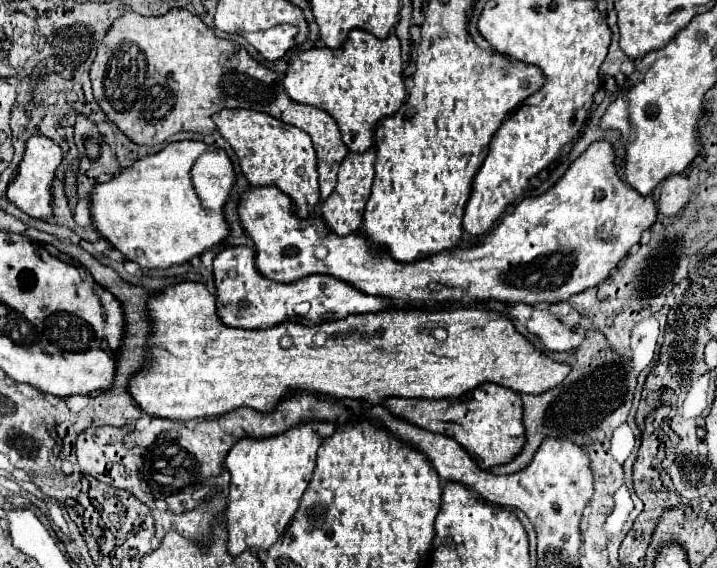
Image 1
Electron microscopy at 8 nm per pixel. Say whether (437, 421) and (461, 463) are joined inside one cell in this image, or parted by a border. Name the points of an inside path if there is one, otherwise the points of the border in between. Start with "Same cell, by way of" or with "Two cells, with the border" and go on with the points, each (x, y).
Two cells, with the border (398, 417), (417, 427), (422, 427), (433, 433), (454, 439), (469, 452), (469, 455), (479, 464), (481, 469), (491, 471)

